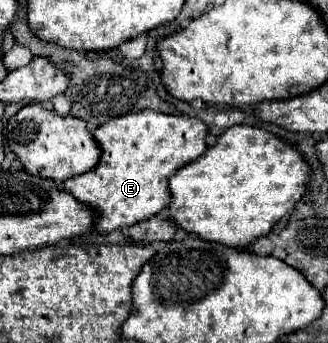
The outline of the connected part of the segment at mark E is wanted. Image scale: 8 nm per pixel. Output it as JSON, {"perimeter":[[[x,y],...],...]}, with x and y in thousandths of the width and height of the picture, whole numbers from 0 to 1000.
{"perimeter":[[[412,324],[381,341],[357,341],[320,364],[296,370],[277,394],[308,434],[302,475],[277,499],[192,528],[180,545],[198,545],[198,557],[210,557],[216,569],[235,569],[235,580],[247,580],[247,592],[265,592],[265,603],[284,603],[284,615],[296,615],[296,627],[308,627],[308,638],[296,638],[296,673],[290,673],[308,685],[338,679],[351,668],[399,662],[436,638],[485,627],[521,580],[515,545],[509,545],[515,516],[558,481],[613,458],[619,440],[631,434],[631,423],[625,423],[631,370],[601,341],[503,335],[485,324]]]}

